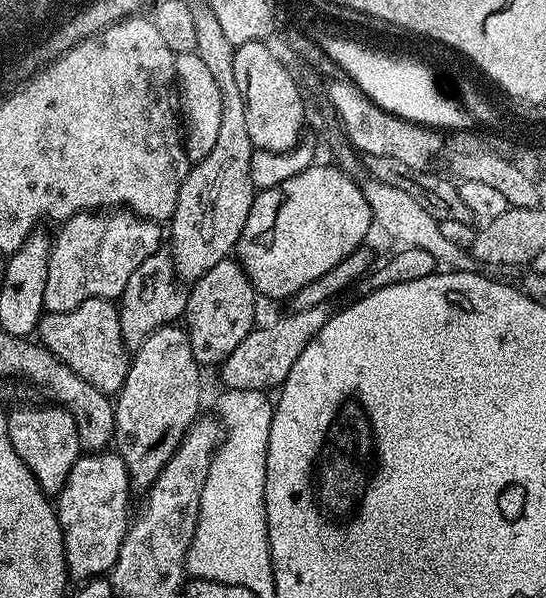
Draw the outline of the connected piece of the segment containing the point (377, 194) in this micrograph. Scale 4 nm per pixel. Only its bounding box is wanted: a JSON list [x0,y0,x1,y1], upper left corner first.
[361,178,477,272]

